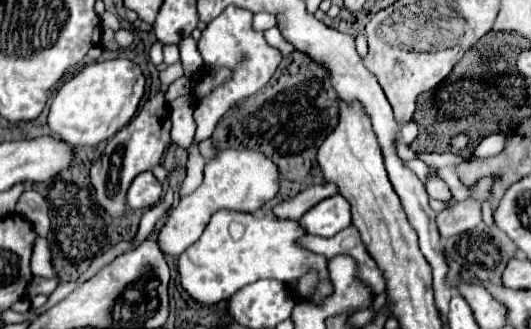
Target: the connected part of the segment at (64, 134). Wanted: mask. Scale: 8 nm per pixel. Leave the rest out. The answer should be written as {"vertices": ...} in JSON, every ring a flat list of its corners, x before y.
{"vertices":[[110,59,84,67,76,77,60,87,50,113,48,127,72,147,92,147,116,135,134,117,138,103,144,95,144,75,130,59]]}

